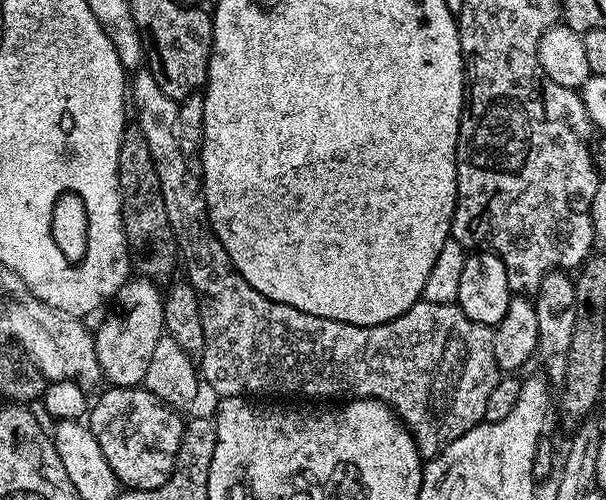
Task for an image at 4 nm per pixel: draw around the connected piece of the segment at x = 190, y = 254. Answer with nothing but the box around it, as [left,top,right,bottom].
[131,69,499,460]

